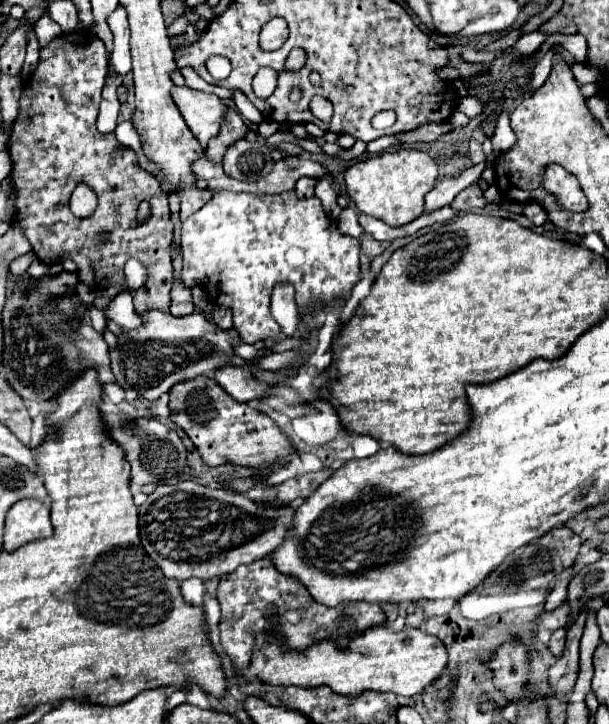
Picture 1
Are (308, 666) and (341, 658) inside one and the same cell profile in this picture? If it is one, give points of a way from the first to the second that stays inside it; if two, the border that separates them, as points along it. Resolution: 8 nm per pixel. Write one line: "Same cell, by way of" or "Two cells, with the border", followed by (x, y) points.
Same cell, by way of (325, 667)

